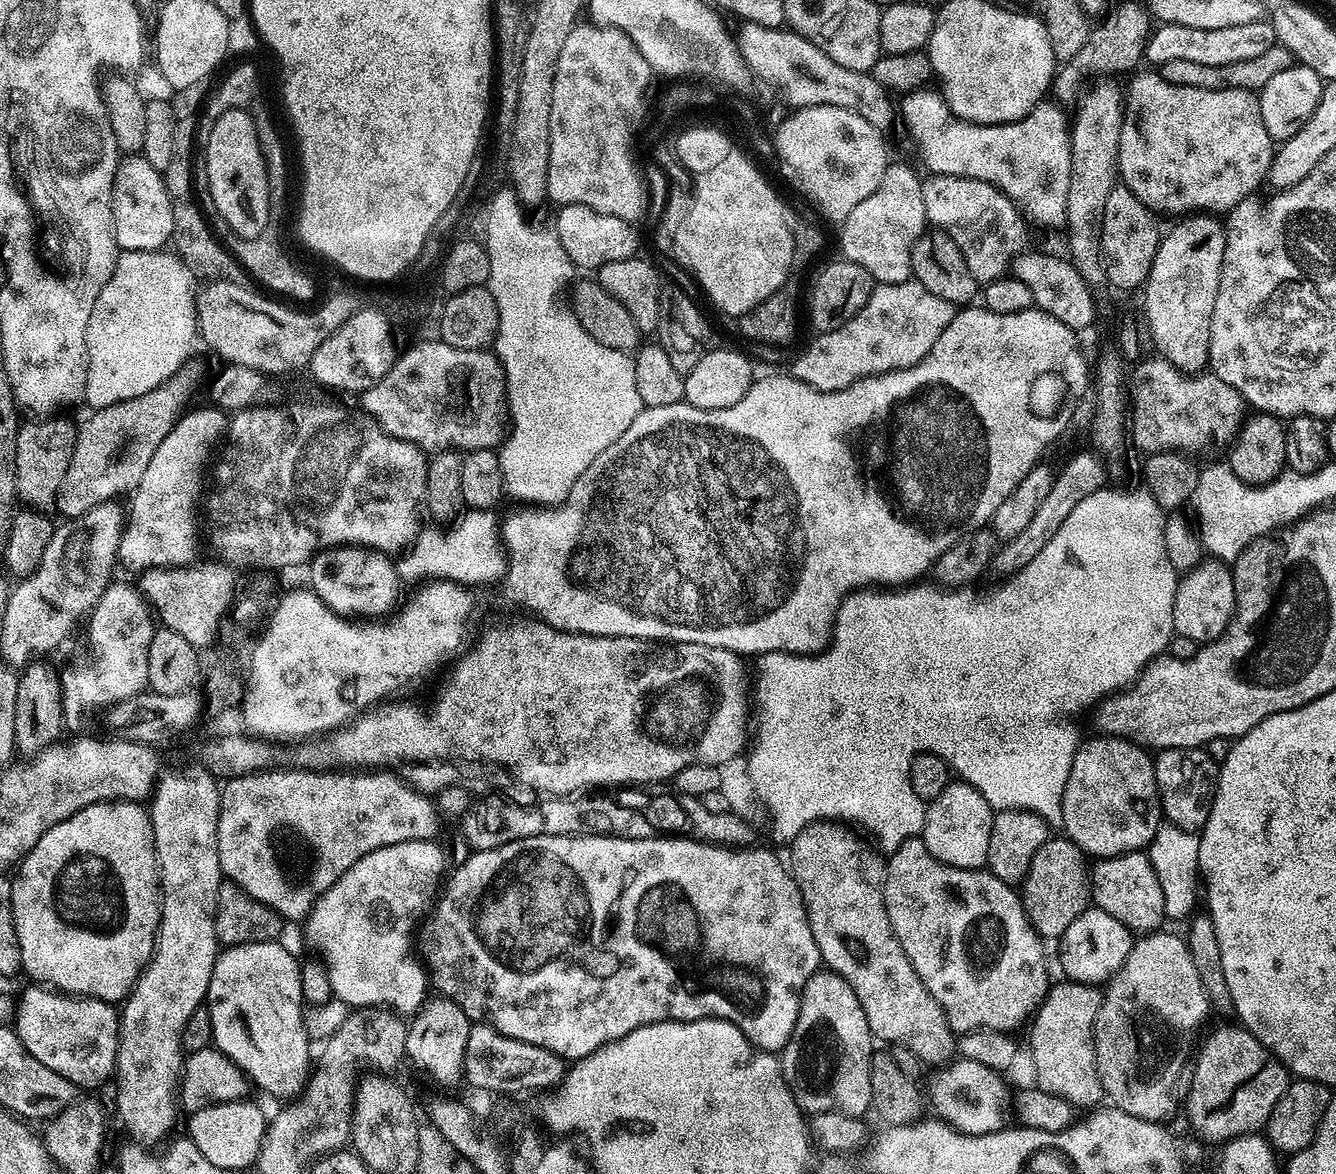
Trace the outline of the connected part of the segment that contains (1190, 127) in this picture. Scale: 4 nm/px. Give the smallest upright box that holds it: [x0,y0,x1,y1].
[1118,70,1274,218]

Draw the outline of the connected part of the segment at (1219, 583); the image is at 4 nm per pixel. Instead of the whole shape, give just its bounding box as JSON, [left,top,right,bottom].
[1172,558,1235,642]

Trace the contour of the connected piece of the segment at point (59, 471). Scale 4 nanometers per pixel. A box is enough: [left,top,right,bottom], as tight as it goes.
[16,418,77,514]

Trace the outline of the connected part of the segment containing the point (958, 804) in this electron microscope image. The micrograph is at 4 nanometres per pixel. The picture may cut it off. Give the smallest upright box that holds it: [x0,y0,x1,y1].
[922,782,994,869]

